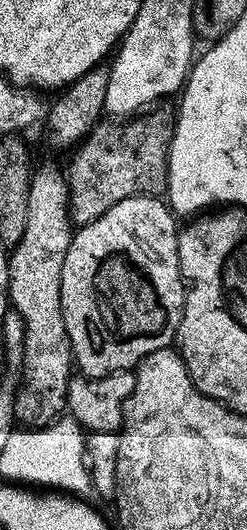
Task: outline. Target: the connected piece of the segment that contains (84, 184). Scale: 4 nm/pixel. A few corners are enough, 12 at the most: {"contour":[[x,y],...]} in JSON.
{"contour":[[176,109],[100,122],[65,167],[72,225],[162,197]]}

